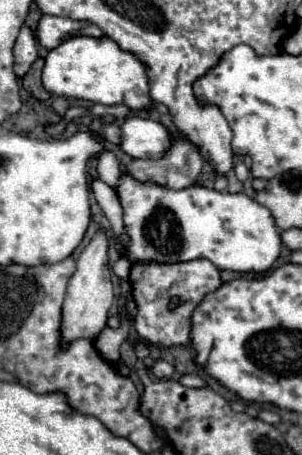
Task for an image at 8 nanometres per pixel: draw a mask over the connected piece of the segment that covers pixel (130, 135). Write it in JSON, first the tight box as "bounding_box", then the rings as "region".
{"bounding_box":[120,115,172,159],"region":[[[130,115],[122,123],[120,147],[134,159],[160,159],[172,147],[172,135],[160,121]]]}

